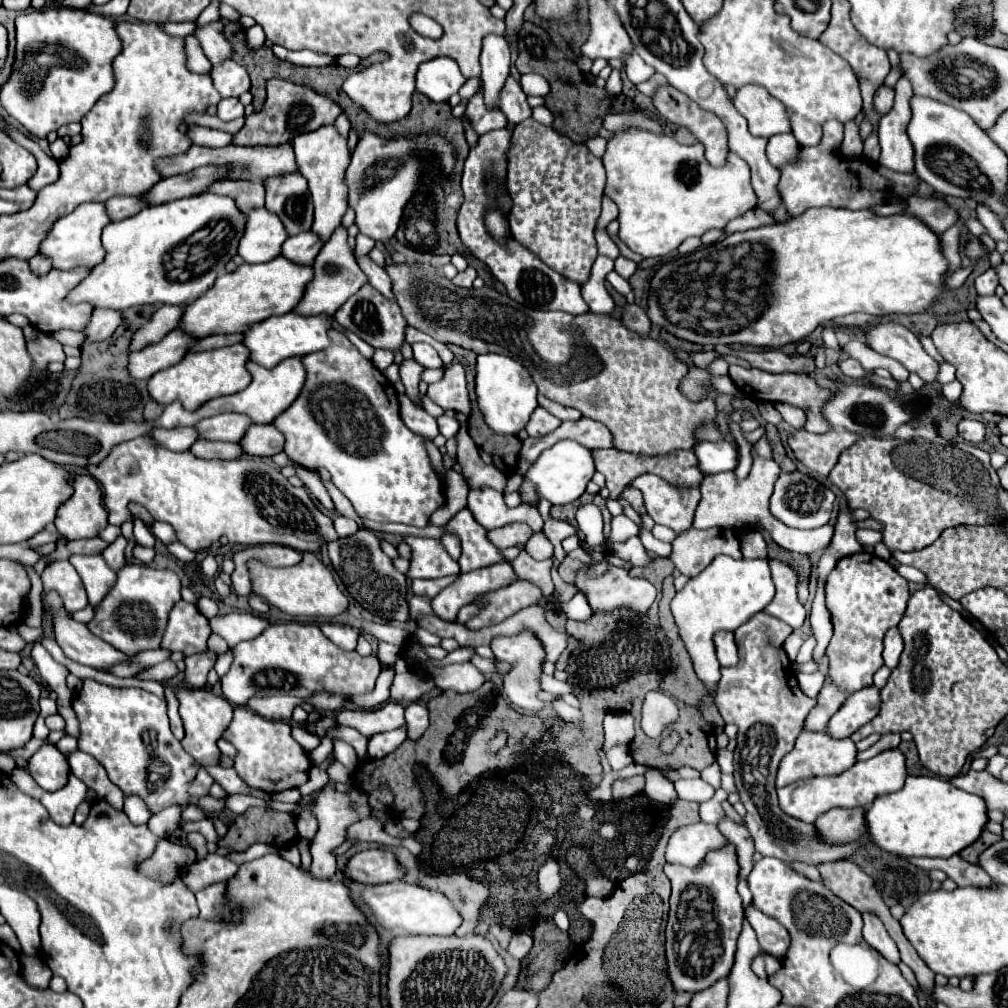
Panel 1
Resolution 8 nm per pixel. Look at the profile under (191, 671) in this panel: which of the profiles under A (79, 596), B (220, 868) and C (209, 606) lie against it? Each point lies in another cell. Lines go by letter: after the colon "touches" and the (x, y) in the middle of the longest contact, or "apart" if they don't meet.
A: apart
B: apart
C: apart

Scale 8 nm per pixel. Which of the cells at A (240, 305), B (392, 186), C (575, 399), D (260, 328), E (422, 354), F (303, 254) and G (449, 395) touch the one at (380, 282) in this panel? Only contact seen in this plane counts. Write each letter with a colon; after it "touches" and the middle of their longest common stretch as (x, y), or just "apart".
A: apart
B: apart
C: touches (391, 284)
D: apart
E: apart
F: apart
G: apart

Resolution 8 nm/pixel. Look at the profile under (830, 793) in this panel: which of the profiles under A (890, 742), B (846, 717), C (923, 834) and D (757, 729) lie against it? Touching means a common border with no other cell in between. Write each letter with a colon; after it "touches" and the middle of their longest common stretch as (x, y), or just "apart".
A: touches (878, 753)
B: apart
C: touches (888, 793)
D: touches (787, 813)

